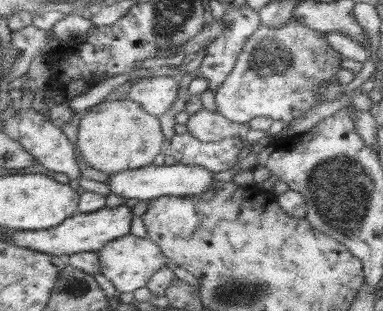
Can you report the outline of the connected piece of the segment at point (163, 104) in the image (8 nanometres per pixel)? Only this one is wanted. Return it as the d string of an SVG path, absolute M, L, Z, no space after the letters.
M144 77L130 87L127 97L140 103L149 113L161 117L183 93L178 90L178 77Z

